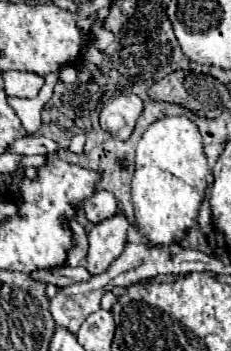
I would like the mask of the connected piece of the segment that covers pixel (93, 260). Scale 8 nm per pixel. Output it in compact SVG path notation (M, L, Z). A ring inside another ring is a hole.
M117 211L113 217L97 223L89 231L89 253L87 253L87 269L91 275L103 273L121 253L127 243L127 217L123 211Z

